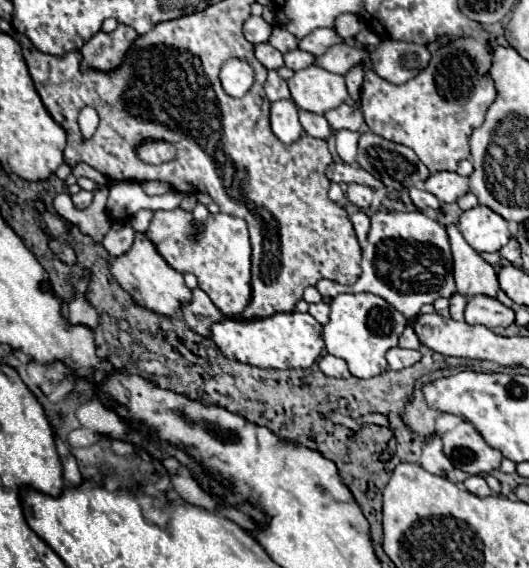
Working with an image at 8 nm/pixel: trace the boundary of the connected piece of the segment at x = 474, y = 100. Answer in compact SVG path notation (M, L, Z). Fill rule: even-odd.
M485 31L475 37L459 37L433 53L427 69L403 85L387 83L375 71L367 71L361 89L367 127L387 141L411 147L431 173L455 171L459 161L471 157L469 135L483 123L497 95L487 75L491 65L487 43Z

